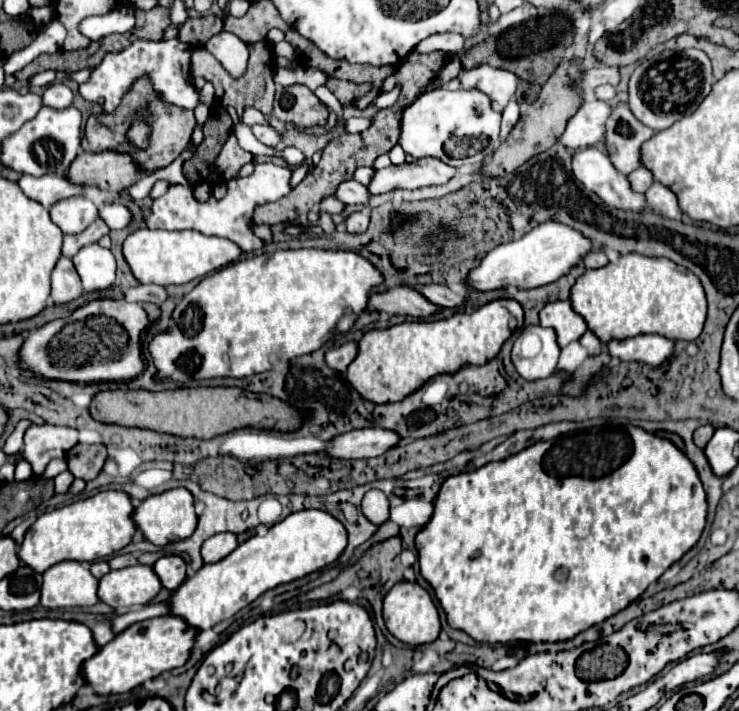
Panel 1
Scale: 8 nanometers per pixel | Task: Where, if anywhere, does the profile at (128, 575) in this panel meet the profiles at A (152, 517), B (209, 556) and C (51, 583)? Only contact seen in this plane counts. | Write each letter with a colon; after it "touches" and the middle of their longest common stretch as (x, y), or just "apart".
A: apart
B: apart
C: touches (96, 590)

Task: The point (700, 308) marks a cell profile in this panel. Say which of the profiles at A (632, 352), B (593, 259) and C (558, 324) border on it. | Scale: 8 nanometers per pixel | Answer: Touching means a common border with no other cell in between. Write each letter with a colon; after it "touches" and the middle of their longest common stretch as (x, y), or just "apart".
A: touches (641, 334)
B: touches (601, 266)
C: touches (578, 313)

